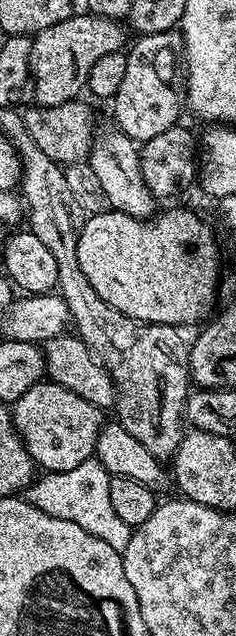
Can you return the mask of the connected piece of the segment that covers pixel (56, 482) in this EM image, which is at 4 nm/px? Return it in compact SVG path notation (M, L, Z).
M98 460L82 462L77 468L53 472L47 476L47 479L36 481L26 491L25 498L38 510L44 510L54 518L69 520L77 524L77 528L85 528L87 534L105 540L109 548L122 552L129 544L132 527L127 526L125 520L119 519L117 512L113 512L113 503L109 501L111 480L112 475L107 473Z

